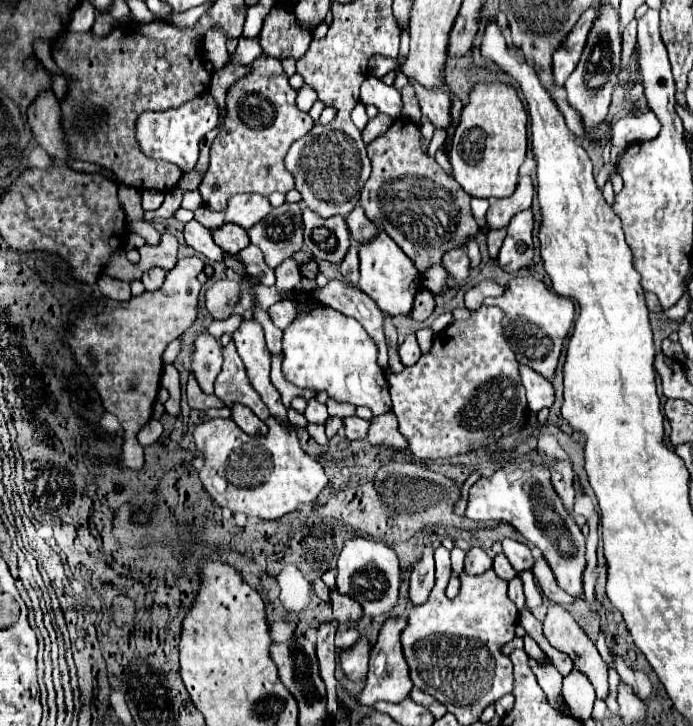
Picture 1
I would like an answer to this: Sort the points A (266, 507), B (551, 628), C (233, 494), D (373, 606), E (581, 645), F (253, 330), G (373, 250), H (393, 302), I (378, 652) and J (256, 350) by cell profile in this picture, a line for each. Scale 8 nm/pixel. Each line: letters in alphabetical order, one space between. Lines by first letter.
A C
B E
D
F J
G H
I

